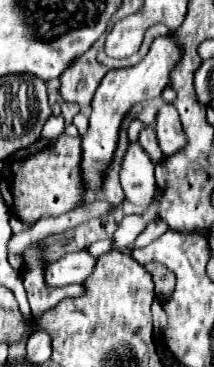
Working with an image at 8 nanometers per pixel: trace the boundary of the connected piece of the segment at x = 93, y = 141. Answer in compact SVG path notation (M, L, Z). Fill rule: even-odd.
M165 35L165 37L157 37L149 49L149 53L145 55L143 61L139 61L133 67L127 69L113 69L109 71L95 97L93 97L93 111L89 117L89 131L83 137L83 181L85 187L89 191L89 195L93 193L93 189L97 191L103 183L103 171L107 169L107 165L113 159L115 147L117 147L117 133L119 133L119 125L125 117L125 113L133 107L133 103L141 103L149 97L161 97L163 89L169 85L169 71L173 71L173 67L181 61L181 45L175 39L175 35Z

